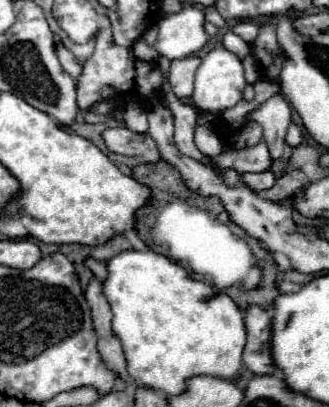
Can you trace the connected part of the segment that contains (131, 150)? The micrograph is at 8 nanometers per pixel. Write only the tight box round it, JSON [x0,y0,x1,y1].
[101,125,161,163]

